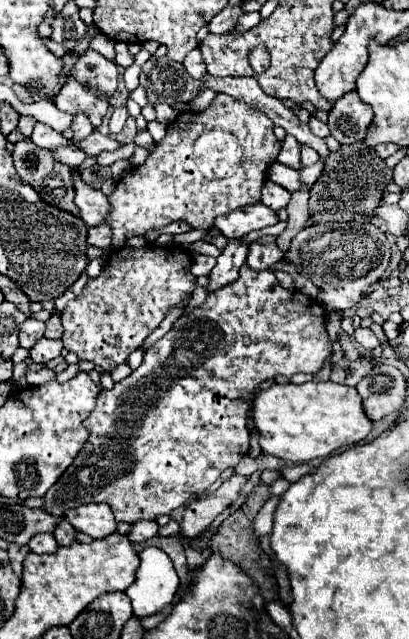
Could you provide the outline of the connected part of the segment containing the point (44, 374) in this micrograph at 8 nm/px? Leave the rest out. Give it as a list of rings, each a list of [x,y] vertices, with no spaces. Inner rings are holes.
[[[43,368],[38,372],[28,372],[28,384],[29,386],[40,386],[48,381],[55,380],[56,373],[48,368]]]

